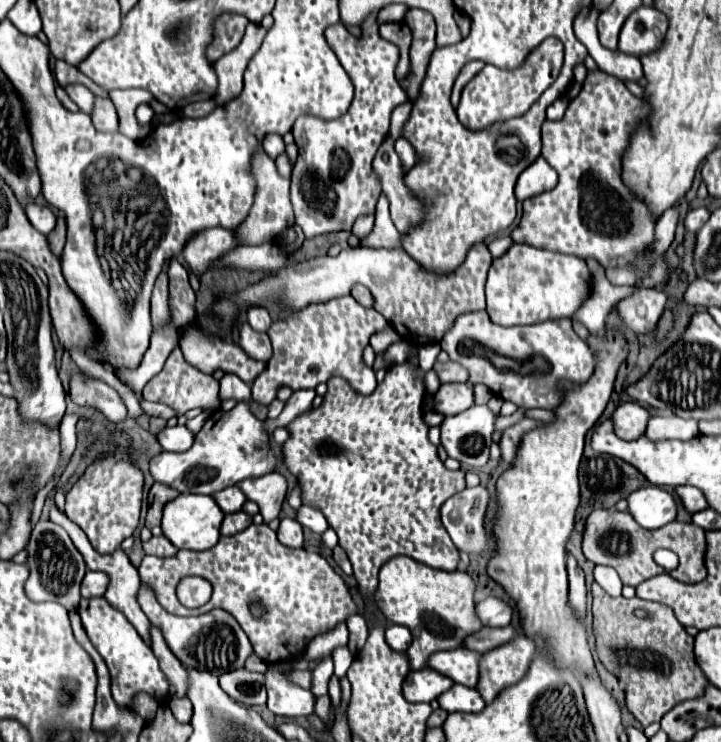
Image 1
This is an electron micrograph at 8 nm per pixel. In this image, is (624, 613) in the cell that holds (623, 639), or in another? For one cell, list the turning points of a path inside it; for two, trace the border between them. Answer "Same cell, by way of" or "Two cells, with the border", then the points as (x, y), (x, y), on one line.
Same cell, by way of (622, 626)

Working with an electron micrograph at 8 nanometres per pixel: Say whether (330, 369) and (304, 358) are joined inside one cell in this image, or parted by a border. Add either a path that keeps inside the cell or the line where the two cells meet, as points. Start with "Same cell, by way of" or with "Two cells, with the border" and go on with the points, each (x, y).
Same cell, by way of (323, 351)

